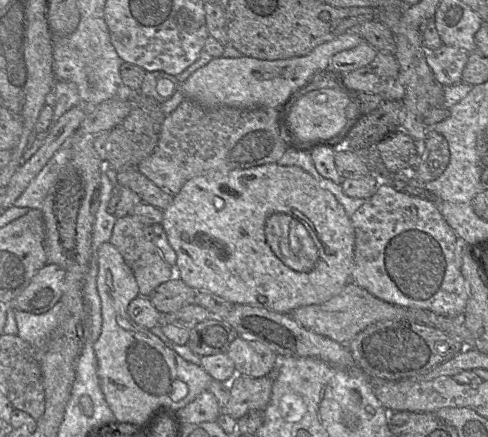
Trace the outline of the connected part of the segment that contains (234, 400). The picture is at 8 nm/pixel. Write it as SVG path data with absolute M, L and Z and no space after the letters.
M236 373L234 378L230 378L223 382L229 382L229 401L222 409L222 413L229 415L236 420L250 410L263 411L270 401L273 379L268 375L260 378L254 378L242 376L242 374Z

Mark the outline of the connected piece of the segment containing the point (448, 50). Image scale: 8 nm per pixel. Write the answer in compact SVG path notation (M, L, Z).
M443 44L435 50L425 49L425 59L435 79L442 86L451 86L461 82L468 53Z

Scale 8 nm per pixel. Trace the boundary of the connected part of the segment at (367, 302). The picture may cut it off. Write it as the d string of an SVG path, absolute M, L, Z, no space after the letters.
M353 282L347 283L342 291L328 301L302 306L289 315L302 327L316 334L325 336L342 345L347 345L361 330L369 324L381 320L409 320L416 323L430 322L426 309L401 307L380 300Z

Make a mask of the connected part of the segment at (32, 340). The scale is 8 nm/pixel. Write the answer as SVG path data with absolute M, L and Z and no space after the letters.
M59 301L50 311L43 314L15 310L17 335L30 343L35 349L43 348L51 332L58 324L58 315L61 308L62 303Z

